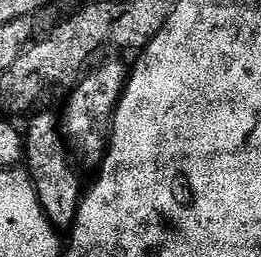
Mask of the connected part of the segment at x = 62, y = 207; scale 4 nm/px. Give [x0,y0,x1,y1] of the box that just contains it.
[23,113,85,231]

